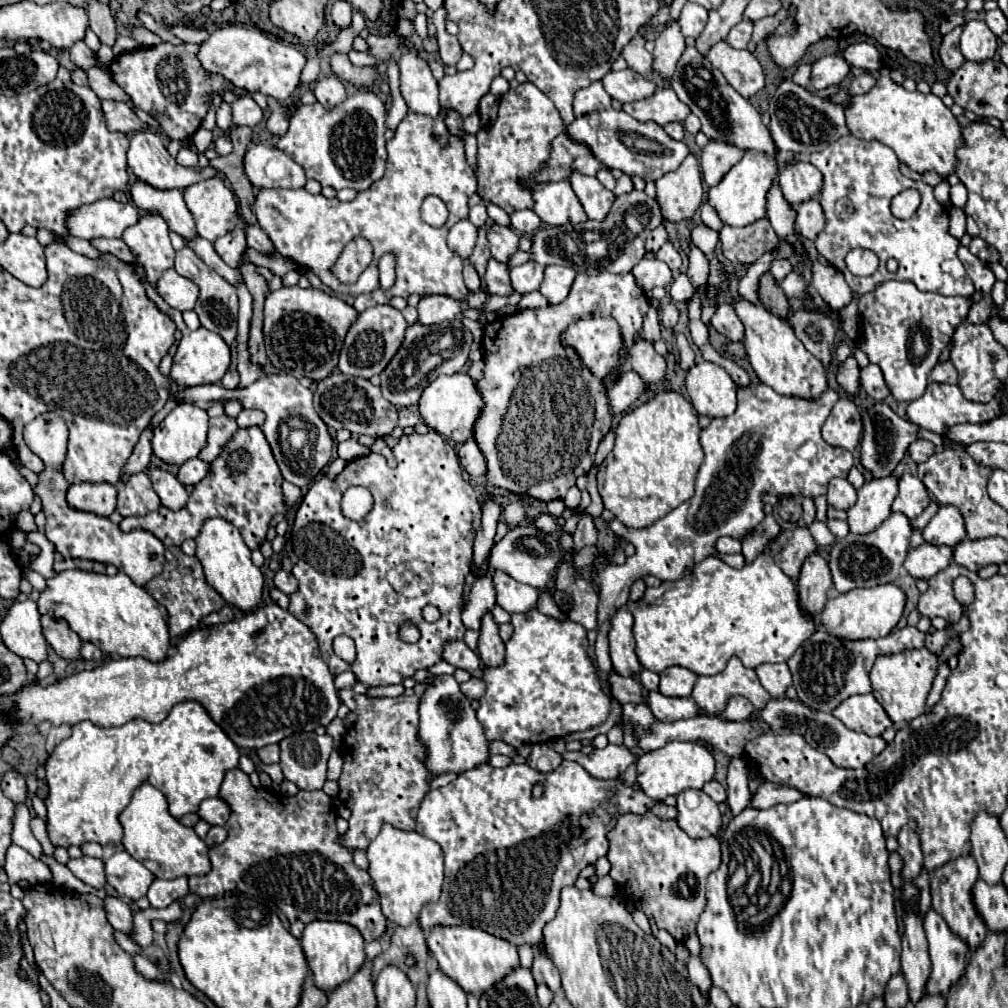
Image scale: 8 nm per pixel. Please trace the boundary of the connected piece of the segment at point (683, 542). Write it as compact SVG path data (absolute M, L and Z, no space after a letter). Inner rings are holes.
M750 383L748 387L738 387L738 409L734 415L724 419L712 419L712 423L700 433L700 445L704 449L704 463L700 465L696 477L696 493L692 499L684 501L680 507L672 509L666 517L658 519L646 529L628 529L618 519L604 521L602 517L592 517L596 527L610 527L616 535L622 535L636 547L636 555L630 557L624 565L606 565L596 573L594 583L598 585L600 603L598 603L598 639L596 639L596 663L600 669L600 679L610 687L608 679L612 673L608 631L610 619L616 611L628 603L630 585L644 577L656 575L662 581L682 579L692 567L704 559L704 555L714 553L714 543L722 535L742 539L750 529L754 529L764 519L764 493L784 493L784 495L806 495L818 497L826 493L828 483L834 477L848 477L854 467L854 457L850 451L828 445L820 429L830 415L832 405L838 401L838 393L828 389L820 399L796 399L782 397L772 387L764 383ZM760 431L758 451L750 467L750 479L742 481L732 471L732 445L744 435ZM798 447L816 447L816 453L810 459L798 455Z

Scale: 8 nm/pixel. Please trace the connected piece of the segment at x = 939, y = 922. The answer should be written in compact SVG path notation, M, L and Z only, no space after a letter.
M932 907L924 917L924 929L932 961L932 973L926 981L926 993L946 995L948 989L962 977L970 949L958 935L948 929L942 915Z

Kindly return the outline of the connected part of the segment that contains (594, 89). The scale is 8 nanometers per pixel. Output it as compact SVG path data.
M594 81L592 85L580 89L574 97L574 113L576 115L588 115L588 111L598 111L600 107L612 109L612 97L604 91L600 81Z

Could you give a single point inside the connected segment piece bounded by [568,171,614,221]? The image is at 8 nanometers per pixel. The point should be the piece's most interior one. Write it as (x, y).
(595, 198)

